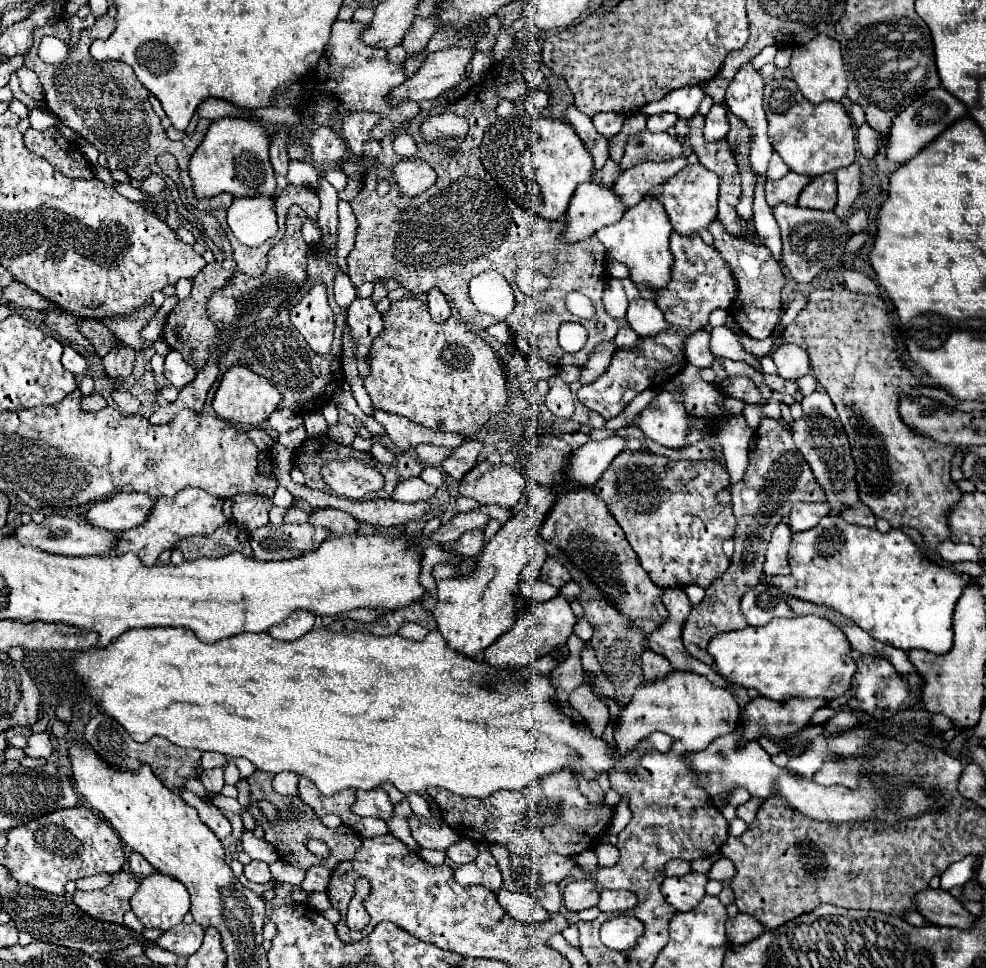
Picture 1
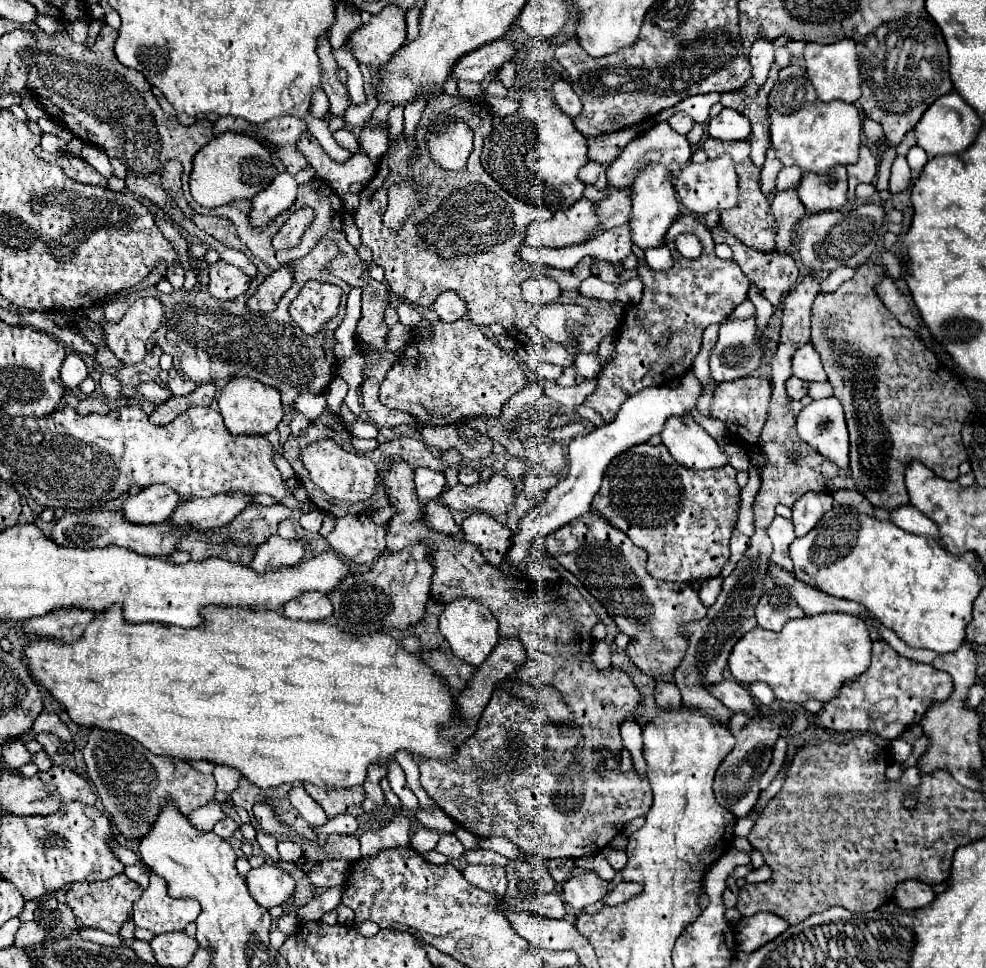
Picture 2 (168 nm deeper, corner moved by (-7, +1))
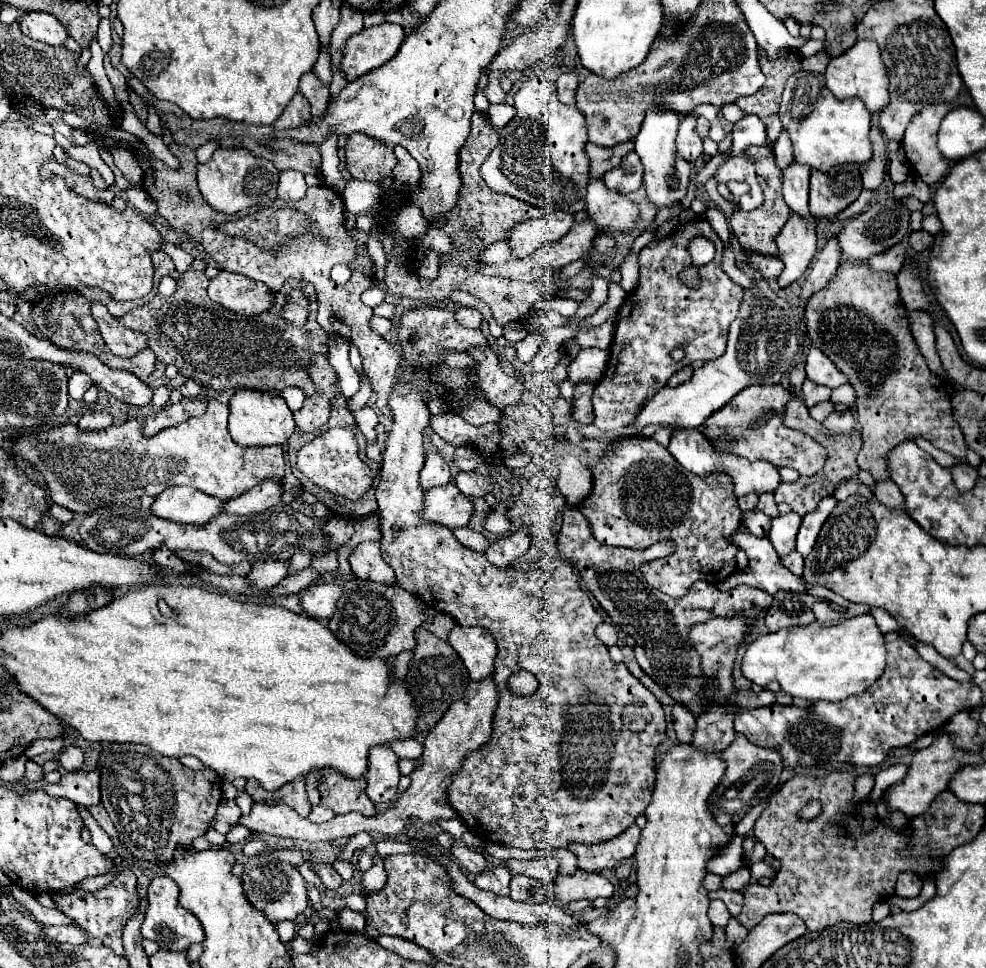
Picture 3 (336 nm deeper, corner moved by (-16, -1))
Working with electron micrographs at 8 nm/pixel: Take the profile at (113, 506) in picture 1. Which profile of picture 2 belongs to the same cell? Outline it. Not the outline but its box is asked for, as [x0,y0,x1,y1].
[123,484,181,524]

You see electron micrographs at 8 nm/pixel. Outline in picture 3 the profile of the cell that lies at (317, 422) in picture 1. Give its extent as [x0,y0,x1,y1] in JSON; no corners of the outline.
[282,388,306,410]

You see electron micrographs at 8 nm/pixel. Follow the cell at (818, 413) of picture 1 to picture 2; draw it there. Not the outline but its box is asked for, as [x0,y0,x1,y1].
[797,398,849,470]

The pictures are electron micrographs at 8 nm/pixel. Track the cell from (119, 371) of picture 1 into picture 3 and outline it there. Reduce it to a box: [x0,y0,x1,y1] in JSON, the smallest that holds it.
[92,302,148,358]

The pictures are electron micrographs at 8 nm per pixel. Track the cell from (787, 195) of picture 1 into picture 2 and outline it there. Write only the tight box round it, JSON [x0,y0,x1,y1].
[771,190,807,254]

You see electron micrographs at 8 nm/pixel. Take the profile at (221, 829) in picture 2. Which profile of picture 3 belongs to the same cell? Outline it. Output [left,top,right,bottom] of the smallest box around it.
[212,800,240,834]

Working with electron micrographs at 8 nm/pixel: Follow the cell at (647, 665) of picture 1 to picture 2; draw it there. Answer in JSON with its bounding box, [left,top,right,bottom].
[655,682,681,710]

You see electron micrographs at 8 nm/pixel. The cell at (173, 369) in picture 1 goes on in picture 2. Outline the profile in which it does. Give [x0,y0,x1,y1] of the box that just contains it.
[167,368,197,396]

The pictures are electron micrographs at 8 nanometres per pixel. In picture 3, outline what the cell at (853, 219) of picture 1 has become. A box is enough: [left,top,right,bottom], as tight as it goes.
[922,215,942,235]

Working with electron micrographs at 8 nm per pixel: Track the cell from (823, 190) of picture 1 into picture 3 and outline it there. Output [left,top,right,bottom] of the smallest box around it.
[810,164,862,218]

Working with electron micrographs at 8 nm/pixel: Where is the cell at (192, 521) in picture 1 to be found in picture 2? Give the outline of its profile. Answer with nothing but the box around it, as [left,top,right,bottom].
[171,492,255,530]

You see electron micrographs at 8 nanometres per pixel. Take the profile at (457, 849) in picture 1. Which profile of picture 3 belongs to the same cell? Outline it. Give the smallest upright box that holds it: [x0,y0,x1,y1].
[502,854,558,884]

